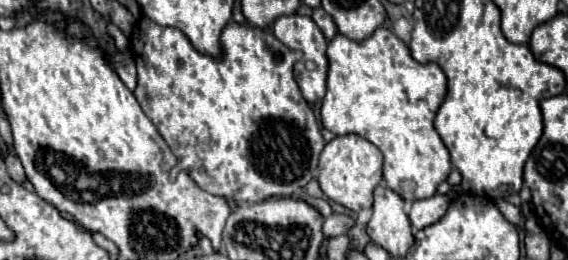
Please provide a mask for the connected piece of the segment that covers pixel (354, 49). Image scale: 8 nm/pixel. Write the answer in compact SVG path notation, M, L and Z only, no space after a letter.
M377 28L373 36L363 42L355 42L343 34L337 34L327 48L329 74L327 94L321 102L321 122L333 134L357 134L373 142L383 152L383 180L403 200L421 200L435 194L437 186L447 180L451 172L449 150L439 138L433 120L447 94L447 78L435 64L419 64L413 60L409 48L387 28Z

